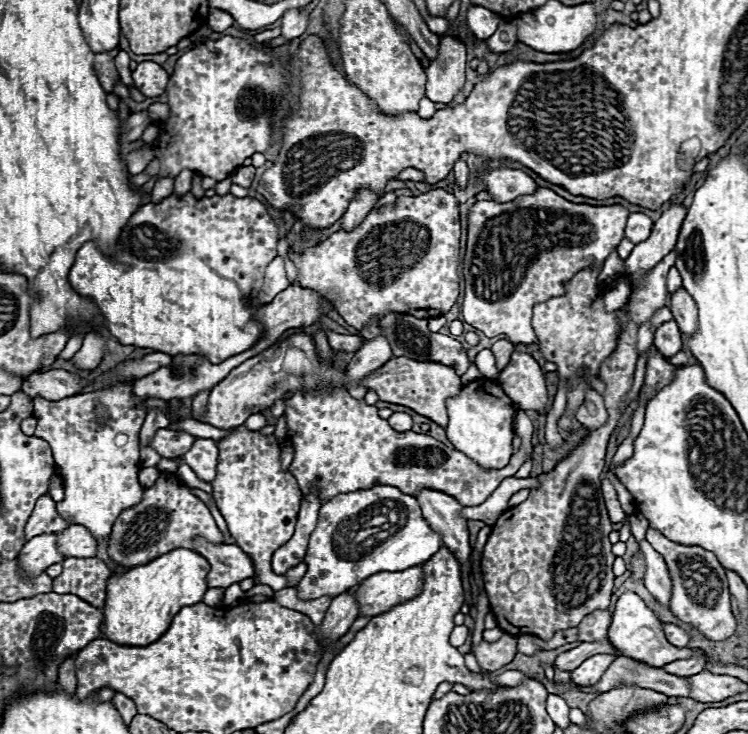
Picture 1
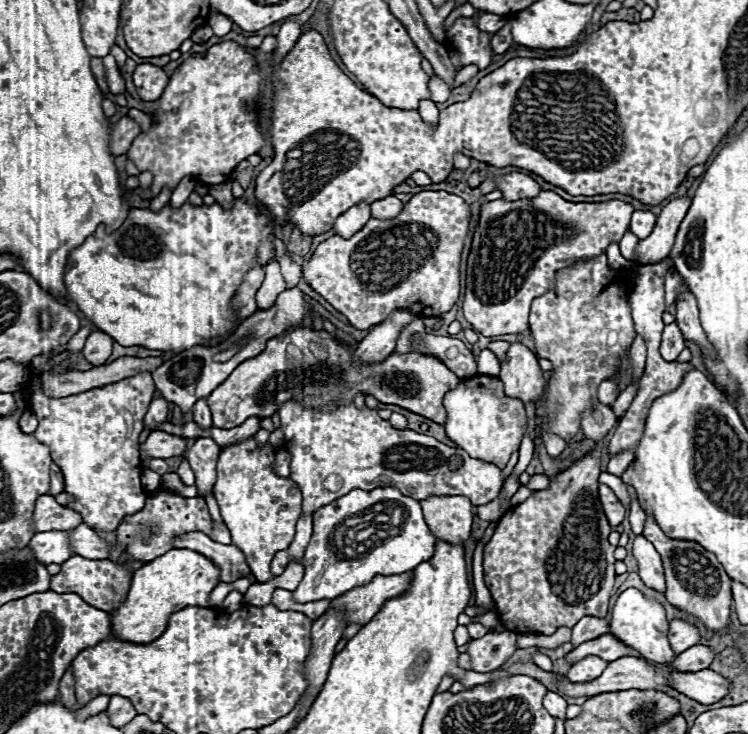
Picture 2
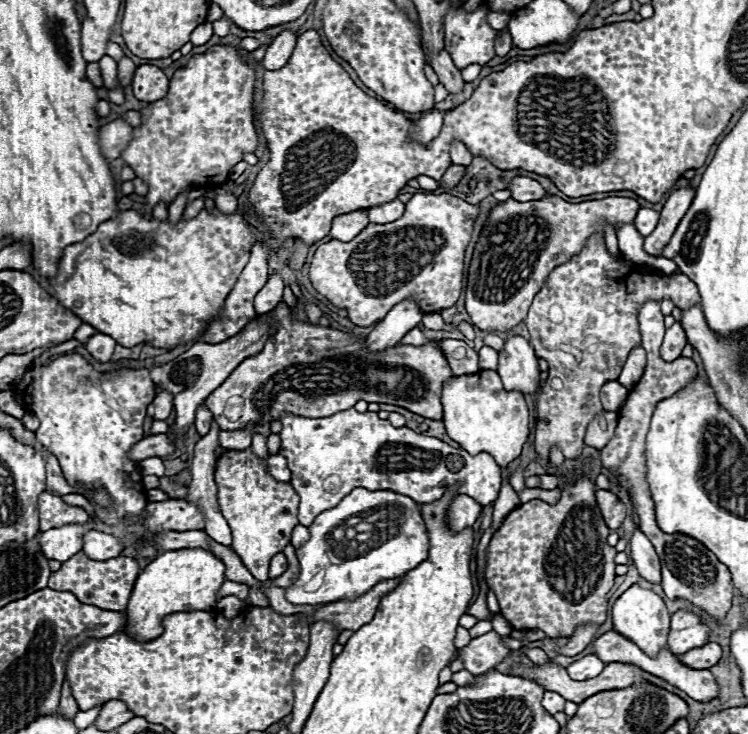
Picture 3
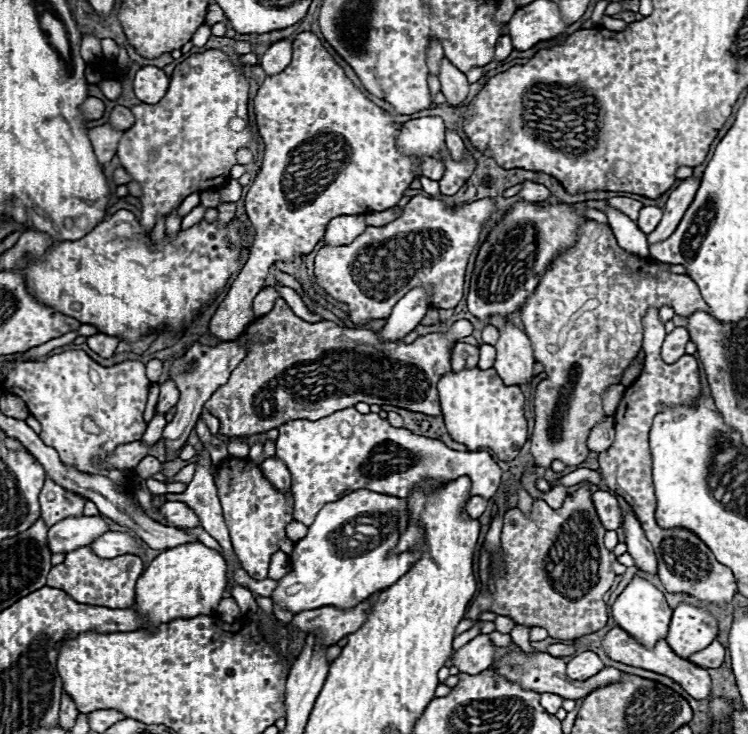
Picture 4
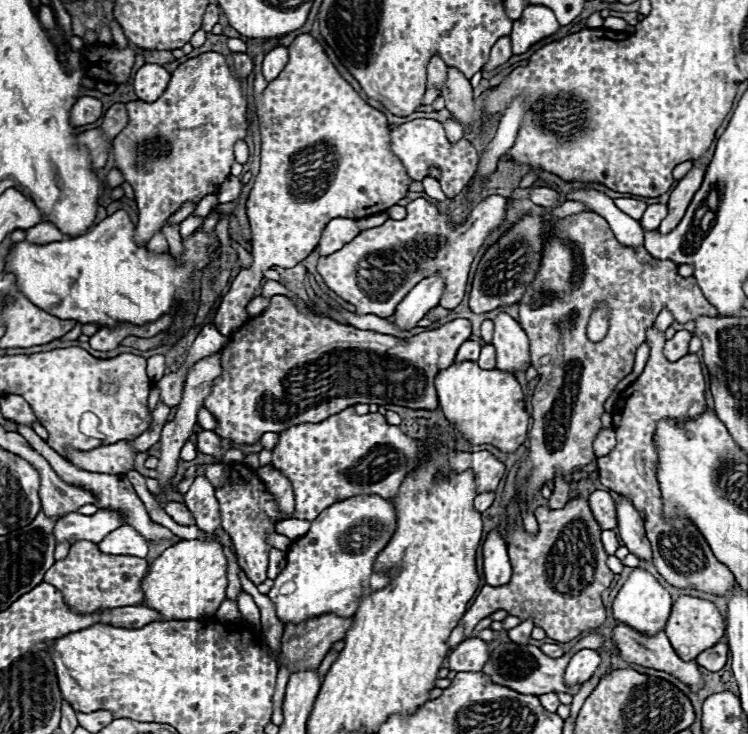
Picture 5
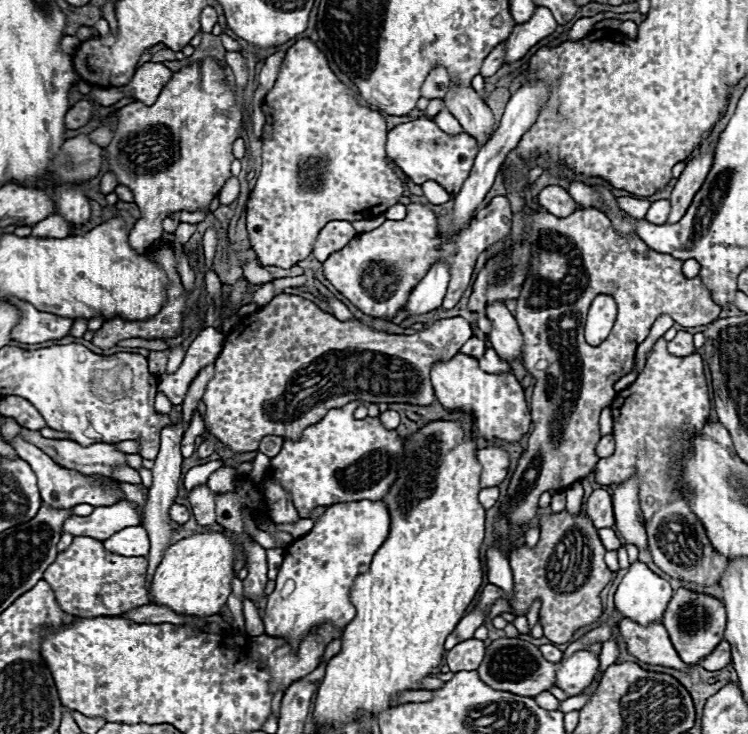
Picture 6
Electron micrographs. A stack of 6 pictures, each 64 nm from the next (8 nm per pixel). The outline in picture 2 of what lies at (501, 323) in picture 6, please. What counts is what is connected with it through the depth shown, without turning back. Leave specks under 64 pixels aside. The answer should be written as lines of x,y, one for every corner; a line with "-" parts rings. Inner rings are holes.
514,342
506,354
500,370
500,380
504,382
504,392
510,398
522,402
544,400
544,372
538,366
538,358
524,344

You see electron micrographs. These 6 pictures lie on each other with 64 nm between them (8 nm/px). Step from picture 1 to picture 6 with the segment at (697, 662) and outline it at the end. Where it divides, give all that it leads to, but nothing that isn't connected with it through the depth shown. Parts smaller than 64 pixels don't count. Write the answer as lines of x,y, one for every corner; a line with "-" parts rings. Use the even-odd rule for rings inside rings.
722,640
712,654
708,654
706,658
702,658
698,662
698,666
710,670
710,672
716,672
716,670
722,670
724,666
730,664
730,644
726,640

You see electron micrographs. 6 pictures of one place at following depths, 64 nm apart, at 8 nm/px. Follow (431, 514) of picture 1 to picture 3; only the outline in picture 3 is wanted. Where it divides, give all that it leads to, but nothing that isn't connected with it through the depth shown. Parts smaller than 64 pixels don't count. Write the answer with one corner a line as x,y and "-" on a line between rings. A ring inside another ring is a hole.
454,496
450,506
448,506
448,512
446,512
446,520
448,520
448,526
452,532
460,532
464,528
470,528
476,518
480,516
482,512
482,506
476,504
476,500
472,500
470,496

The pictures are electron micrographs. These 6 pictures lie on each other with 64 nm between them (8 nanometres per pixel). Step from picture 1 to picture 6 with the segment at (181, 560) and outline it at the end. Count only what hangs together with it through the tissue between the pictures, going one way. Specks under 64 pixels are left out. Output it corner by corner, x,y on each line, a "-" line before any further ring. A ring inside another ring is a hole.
202,532
172,544
164,558
160,560
152,584
150,598
156,606
166,606
180,616
212,616
218,614
230,596
230,582
234,572
234,562
238,554
238,544
232,544
220,532

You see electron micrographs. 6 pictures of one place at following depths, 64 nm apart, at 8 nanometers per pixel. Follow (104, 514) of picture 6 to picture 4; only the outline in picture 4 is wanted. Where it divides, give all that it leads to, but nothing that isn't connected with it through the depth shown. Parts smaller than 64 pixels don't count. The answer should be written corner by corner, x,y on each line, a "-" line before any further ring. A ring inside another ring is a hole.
82,516
60,520
48,530
48,548
52,554
68,554
76,548
88,546
96,536
108,532
104,516

